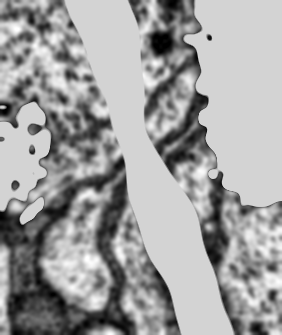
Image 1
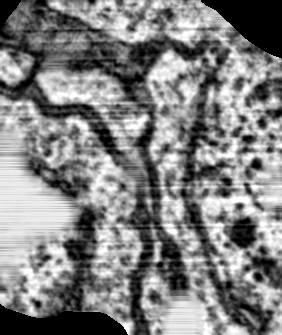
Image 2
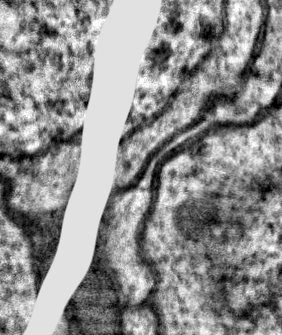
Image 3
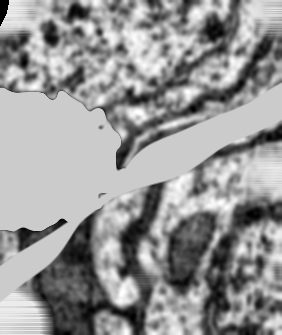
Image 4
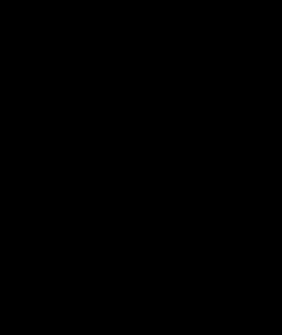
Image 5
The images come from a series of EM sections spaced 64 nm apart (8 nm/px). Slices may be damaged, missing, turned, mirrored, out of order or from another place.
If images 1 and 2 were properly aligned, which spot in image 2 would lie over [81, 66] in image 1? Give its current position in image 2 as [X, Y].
[250, 197]

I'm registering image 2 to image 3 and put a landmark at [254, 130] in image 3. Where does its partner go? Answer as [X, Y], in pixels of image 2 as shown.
[126, 273]

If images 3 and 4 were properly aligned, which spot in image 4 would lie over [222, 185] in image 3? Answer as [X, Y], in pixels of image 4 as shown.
[213, 203]

